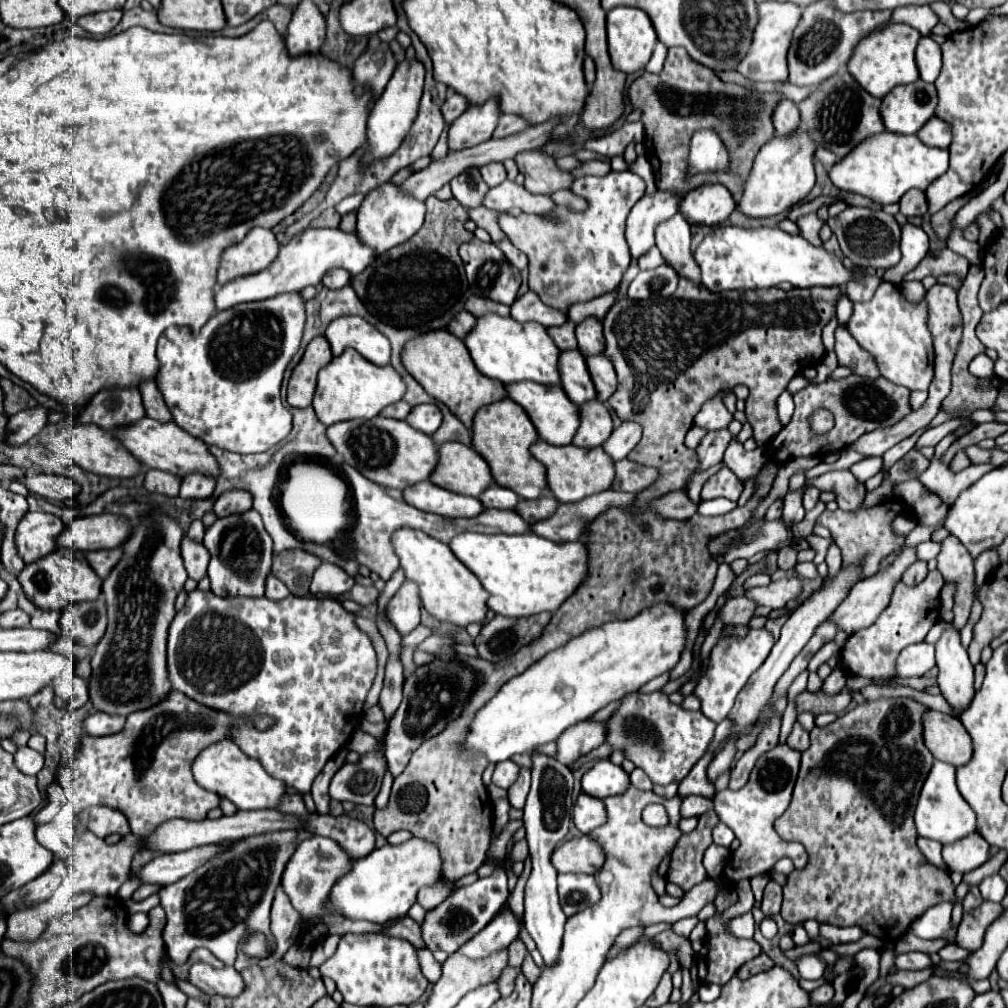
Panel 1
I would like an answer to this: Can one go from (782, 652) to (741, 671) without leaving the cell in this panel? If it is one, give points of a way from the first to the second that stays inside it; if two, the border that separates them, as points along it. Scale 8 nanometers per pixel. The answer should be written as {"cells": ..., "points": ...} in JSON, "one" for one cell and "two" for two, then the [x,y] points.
{"cells":"two","points":[[726,720],[726,716],[735,704],[739,691],[747,684],[749,677],[767,660],[776,641]]}

